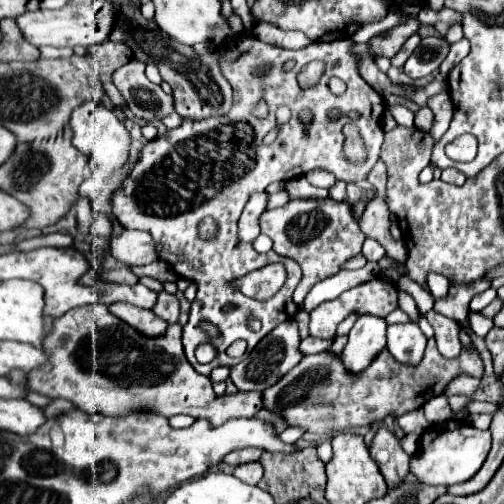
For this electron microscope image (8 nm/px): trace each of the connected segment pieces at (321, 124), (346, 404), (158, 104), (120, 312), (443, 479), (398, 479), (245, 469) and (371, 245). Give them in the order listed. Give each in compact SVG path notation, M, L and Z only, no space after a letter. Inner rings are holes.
M242 35L234 37L226 47L220 49L222 69L226 69L226 79L234 89L234 103L230 113L200 123L184 119L184 123L178 129L170 129L166 137L160 137L150 145L146 145L130 177L114 193L112 199L114 217L126 229L148 231L156 243L156 249L160 251L160 257L168 261L180 277L198 283L198 293L190 306L188 323L182 329L182 343L190 365L202 375L210 375L212 369L222 365L234 367L236 363L240 363L240 359L230 359L226 355L230 343L234 343L236 339L246 339L248 341L246 353L250 353L262 337L266 337L282 321L292 319L298 311L298 305L292 301L292 293L302 277L302 269L290 257L284 259L288 279L284 287L278 291L278 295L274 295L268 301L256 301L242 295L240 291L234 291L230 285L230 281L242 277L242 273L256 271L270 263L278 261L282 263L282 257L276 251L268 251L266 254L256 253L252 245L242 245L236 241L236 223L248 199L254 193L262 193L274 181L288 181L312 169L326 169L334 173L336 179L354 183L364 179L364 175L372 169L372 165L380 157L380 147L384 141L384 129L380 121L386 111L386 101L372 85L368 85L362 79L358 71L358 53L354 53L352 49L354 49L352 39L336 39L332 43L310 43L298 51L286 51L262 43L252 35L246 35L244 39ZM288 59L296 59L296 65L292 71L282 71L282 63ZM314 59L326 65L324 75L314 87L300 89L296 77L300 69ZM260 67L270 67L270 73L264 79L260 79L254 73ZM330 77L340 77L346 83L344 95L332 95L328 87ZM260 99L268 103L266 119L256 119L252 113ZM280 105L286 105L292 111L290 121L284 125L278 125L276 121L276 109ZM302 109L312 111L312 121L308 125L298 121ZM330 111L338 111L340 117L332 121L328 117ZM350 111L360 111L360 117L350 119L348 117ZM350 121L358 127L366 143L366 161L362 163L352 163L344 155L346 139L340 127ZM274 129L276 129L274 141L264 143L264 137ZM204 217L212 217L216 221L218 229L212 239L202 239L198 235L198 225ZM226 303L236 305L236 309L228 315L220 311L222 305ZM250 317L256 317L262 323L260 331L254 333L248 327ZM202 319L216 323L222 337L208 339L206 333L198 329L198 323ZM208 341L216 347L218 353L214 361L202 365L196 361L194 351L198 345Z
M428 339L426 353L418 365L404 365L396 361L388 349L384 349L360 375L352 375L342 361L340 353L322 351L306 355L288 375L284 375L274 387L262 393L264 409L278 413L290 427L300 427L306 433L334 433L350 427L364 427L384 421L388 415L400 417L414 409L420 409L430 397L442 395L452 379L458 375L470 375L482 379L484 363L476 347L462 347L456 359L446 359L436 347L436 339Z
M132 59L120 67L112 79L122 97L126 99L130 111L144 121L160 121L174 111L174 97L164 93L160 85L148 81L144 75L146 65Z
M112 303L110 311L118 319L124 319L128 325L136 327L144 335L162 335L168 327L168 323L164 319L160 319L158 315L154 315L154 311L150 311L150 309L134 307L128 303Z
M448 419L440 427L430 427L420 437L420 447L410 457L410 473L426 485L456 485L464 483L478 473L488 451L490 451L492 435L490 431L480 431L464 421Z
M384 427L376 433L370 455L378 463L388 489L396 489L404 483L404 477L408 475L408 453L404 453L398 439Z
M256 461L256 463L248 463L248 465L238 465L234 469L234 475L248 483L248 485L256 485L260 479L262 479L262 465Z
M366 239L362 246L362 253L367 261L377 262L386 255L386 249L376 239Z

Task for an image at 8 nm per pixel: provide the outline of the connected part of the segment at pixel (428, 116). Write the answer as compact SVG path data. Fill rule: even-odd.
M424 105L424 107L420 107L420 109L416 111L416 127L418 127L420 131L430 131L432 119L434 119L434 115L432 115L432 109L430 109L428 105Z

